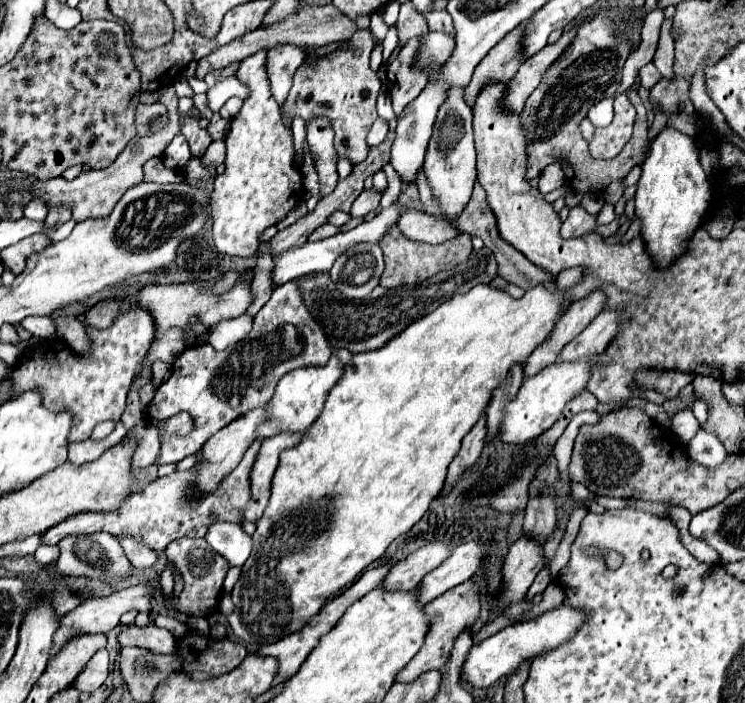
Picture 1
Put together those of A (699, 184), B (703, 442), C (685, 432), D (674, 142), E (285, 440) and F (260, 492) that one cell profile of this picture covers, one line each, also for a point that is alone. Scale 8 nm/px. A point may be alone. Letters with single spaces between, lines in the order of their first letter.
A D
B
C
E F

